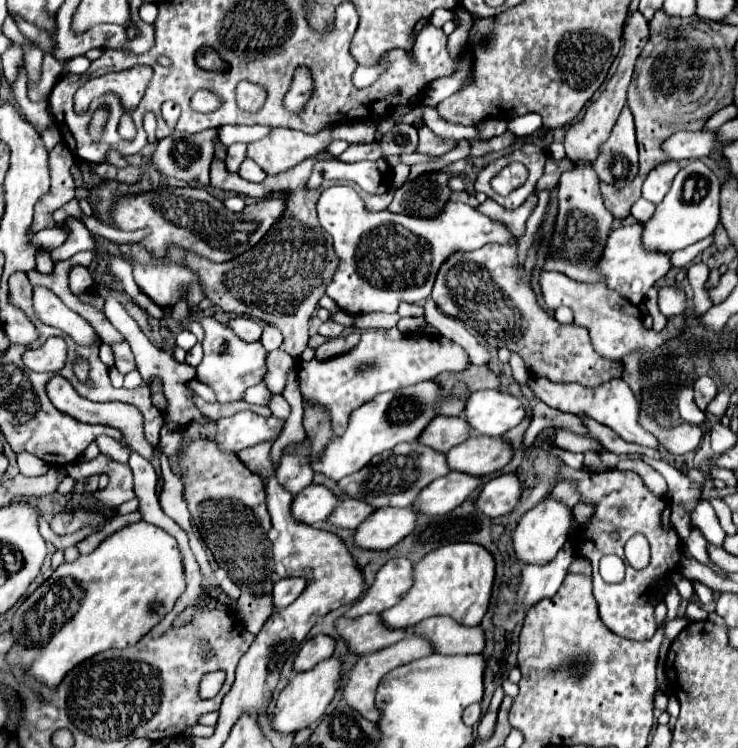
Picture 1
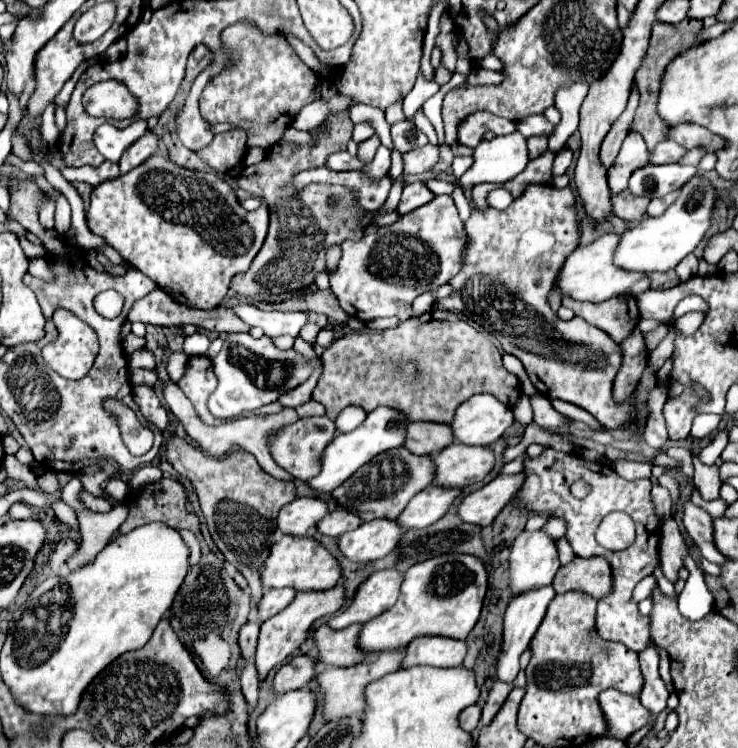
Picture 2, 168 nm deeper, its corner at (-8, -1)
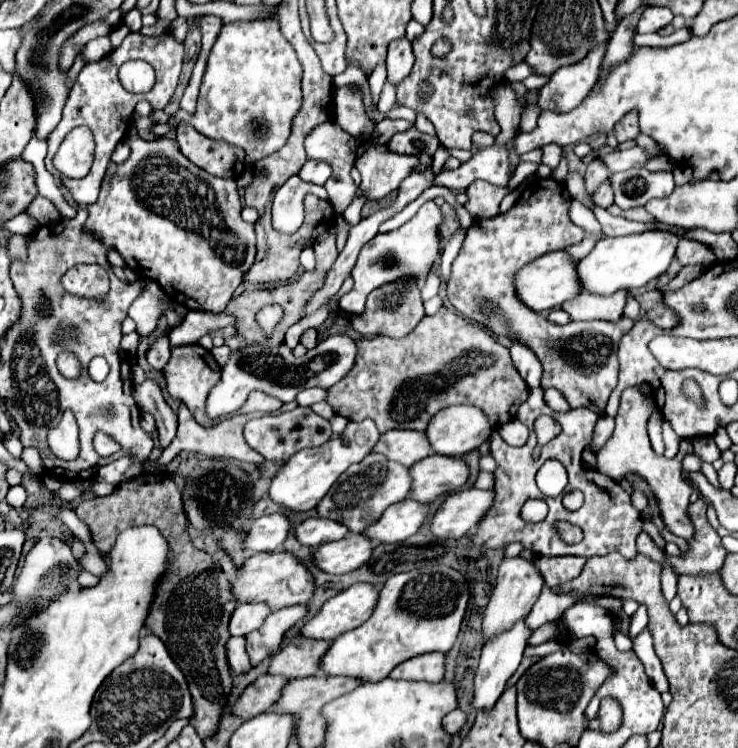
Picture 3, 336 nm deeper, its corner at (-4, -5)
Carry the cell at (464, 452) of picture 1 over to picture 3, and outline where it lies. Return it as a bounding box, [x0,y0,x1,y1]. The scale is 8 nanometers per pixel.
[408,454,468,502]

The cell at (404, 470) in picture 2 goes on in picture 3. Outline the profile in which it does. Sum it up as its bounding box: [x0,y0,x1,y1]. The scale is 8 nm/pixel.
[316,454,412,534]

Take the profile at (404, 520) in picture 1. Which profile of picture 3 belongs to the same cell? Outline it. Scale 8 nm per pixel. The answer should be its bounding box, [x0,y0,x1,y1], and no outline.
[312,534,372,574]

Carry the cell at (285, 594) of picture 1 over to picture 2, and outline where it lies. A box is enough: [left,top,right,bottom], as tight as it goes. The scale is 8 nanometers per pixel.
[256,588,296,620]

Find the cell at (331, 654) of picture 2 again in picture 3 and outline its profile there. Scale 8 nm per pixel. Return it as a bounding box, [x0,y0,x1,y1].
[268,636,330,680]

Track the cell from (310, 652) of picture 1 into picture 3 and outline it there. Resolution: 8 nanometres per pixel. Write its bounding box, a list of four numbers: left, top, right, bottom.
[232,674,286,720]

